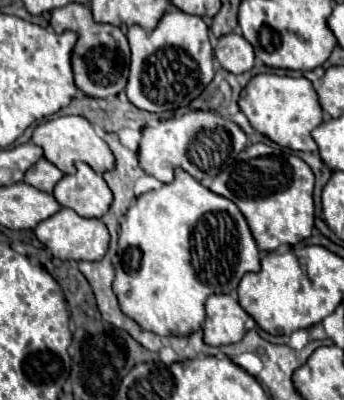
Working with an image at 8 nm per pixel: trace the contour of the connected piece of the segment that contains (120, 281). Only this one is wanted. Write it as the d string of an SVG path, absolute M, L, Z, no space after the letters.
M176 168L170 184L138 196L128 208L120 222L118 258L122 266L116 270L114 294L120 302L120 310L144 330L158 336L186 336L200 330L206 318L204 300L210 294L234 292L244 274L260 270L258 246L238 206L202 186L182 168Z

